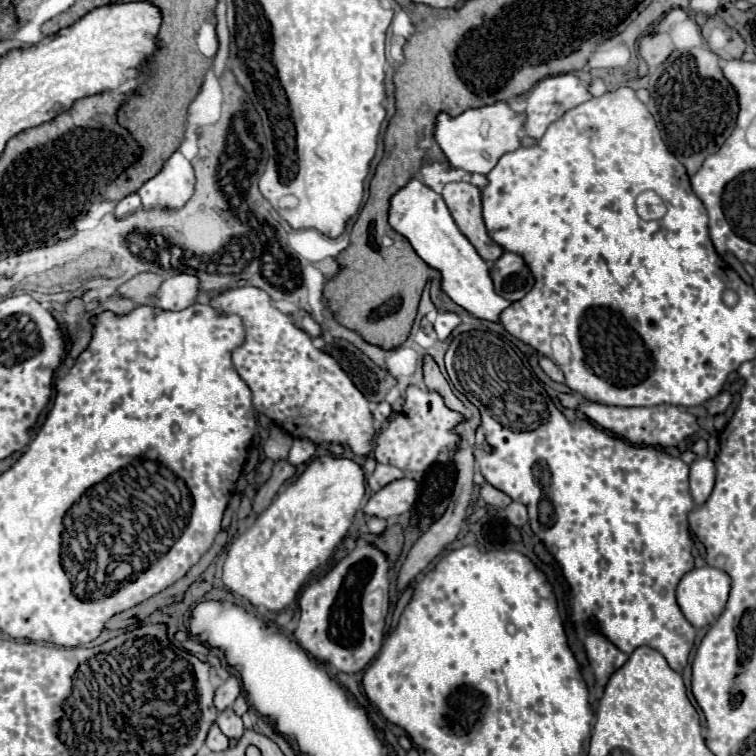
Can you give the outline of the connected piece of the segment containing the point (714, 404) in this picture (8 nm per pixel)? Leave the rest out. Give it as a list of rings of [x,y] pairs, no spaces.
[[[721,391],[715,399],[709,401],[709,415],[719,415],[723,413],[731,403],[731,393],[729,391]]]

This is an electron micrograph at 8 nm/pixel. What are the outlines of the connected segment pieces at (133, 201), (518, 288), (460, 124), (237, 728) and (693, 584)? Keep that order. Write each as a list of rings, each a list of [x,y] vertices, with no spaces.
[[[131,193],[131,195],[123,197],[121,201],[117,201],[117,205],[115,205],[115,215],[117,215],[117,217],[129,215],[129,213],[131,213],[131,211],[135,211],[139,205],[141,205],[139,195],[137,195],[137,193]]]
[[[507,251],[493,263],[489,275],[493,279],[493,287],[497,295],[501,295],[507,301],[523,299],[523,295],[531,289],[531,283],[535,281],[531,271],[527,271],[523,259]]]
[[[495,101],[493,105],[483,105],[475,109],[467,109],[457,117],[449,113],[439,113],[435,117],[433,137],[441,147],[443,155],[451,163],[451,167],[487,175],[491,167],[499,161],[499,155],[507,151],[515,151],[519,143],[519,131],[525,123],[525,113],[515,113],[507,101]]]
[[[231,709],[221,711],[215,723],[217,723],[219,729],[223,731],[223,735],[227,735],[229,739],[241,739],[241,735],[243,735],[243,731],[245,731],[241,717],[237,717]]]
[[[715,567],[689,571],[677,585],[677,603],[693,627],[713,625],[721,615],[731,589],[731,577]]]

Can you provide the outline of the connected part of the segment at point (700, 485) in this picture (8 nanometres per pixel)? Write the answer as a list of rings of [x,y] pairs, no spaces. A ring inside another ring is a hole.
[[[697,457],[691,463],[689,483],[691,483],[691,495],[693,495],[695,503],[703,505],[715,485],[715,465],[709,457]]]

